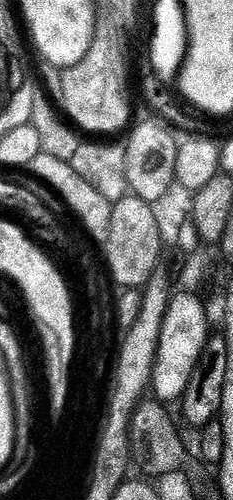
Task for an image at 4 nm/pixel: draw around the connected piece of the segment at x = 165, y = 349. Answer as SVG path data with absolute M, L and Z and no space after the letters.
M172 294L171 304L165 313L165 325L161 325L161 341L151 378L153 395L154 391L156 395L154 398L164 404L171 403L174 399L175 402L182 400L209 338L207 311L199 299L201 298L198 294Z

